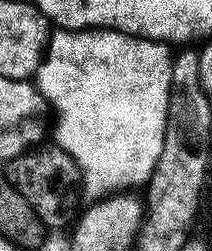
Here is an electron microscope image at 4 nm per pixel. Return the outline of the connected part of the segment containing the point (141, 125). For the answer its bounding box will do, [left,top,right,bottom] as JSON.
[35,29,173,202]

